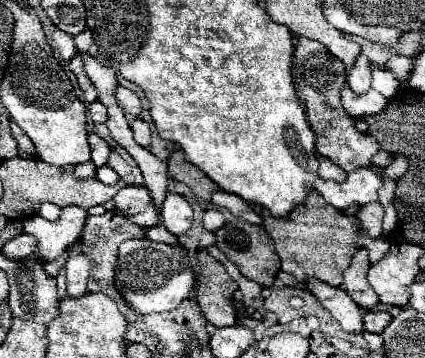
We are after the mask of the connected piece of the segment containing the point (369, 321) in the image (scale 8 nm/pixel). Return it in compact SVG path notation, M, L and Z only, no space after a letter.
M369 310L369 312L363 314L365 330L367 330L367 332L373 332L373 334L381 334L389 322L391 322L391 314L389 314L389 312Z

